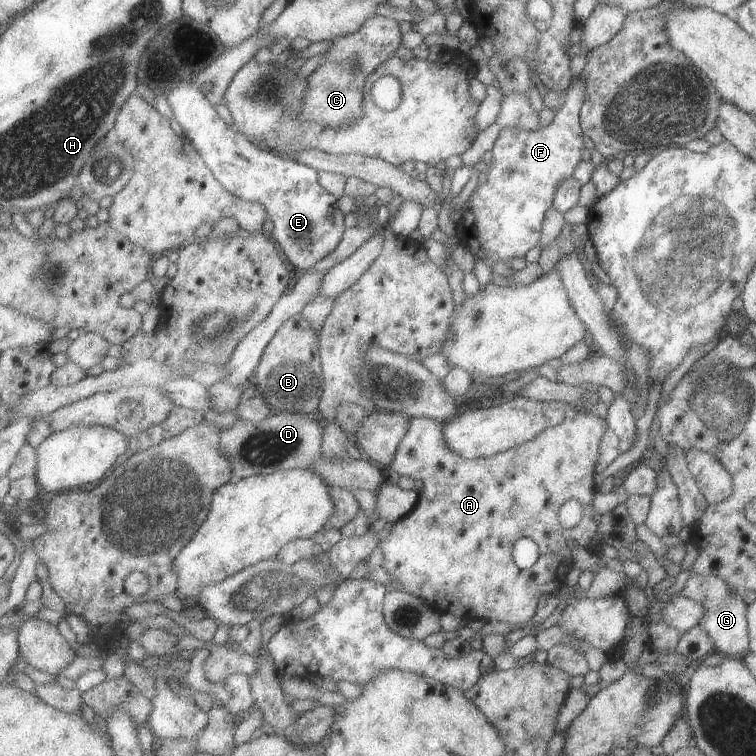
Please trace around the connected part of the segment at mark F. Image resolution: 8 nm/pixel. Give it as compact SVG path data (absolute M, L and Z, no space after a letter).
M580 75L574 78L569 88L563 94L562 105L558 108L557 115L548 126L540 127L535 131L526 131L506 127L500 135L500 140L493 148L494 160L487 168L487 177L484 184L477 187L465 203L461 223L453 230L461 235L461 242L465 242L472 248L472 252L491 268L498 262L510 264L514 258L526 256L528 250L539 244L542 238L541 228L548 212L553 206L554 197L558 186L570 178L576 170L576 166L582 160L582 148L584 148L585 134L581 127L581 108L585 104L586 82Z

